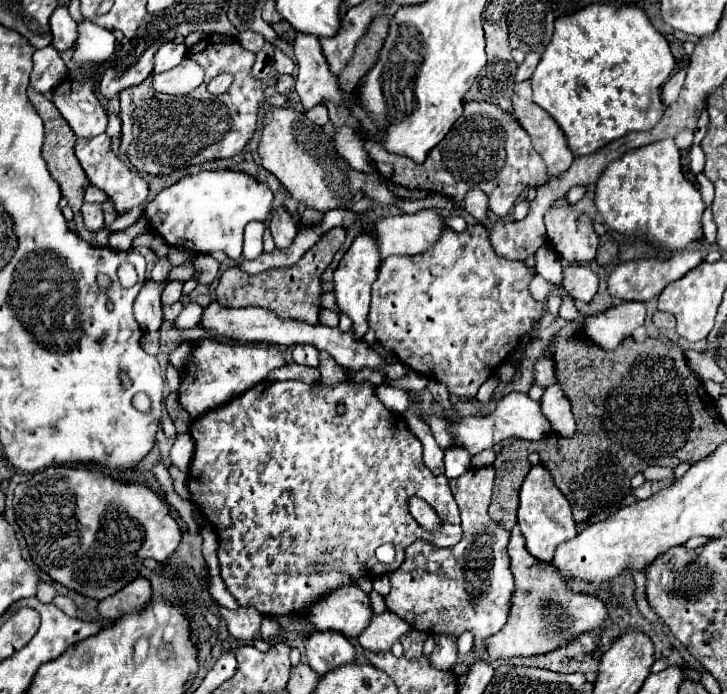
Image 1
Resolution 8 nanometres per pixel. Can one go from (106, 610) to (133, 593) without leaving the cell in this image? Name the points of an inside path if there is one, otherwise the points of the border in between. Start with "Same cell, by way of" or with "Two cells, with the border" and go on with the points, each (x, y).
Same cell, by way of (119, 606)

